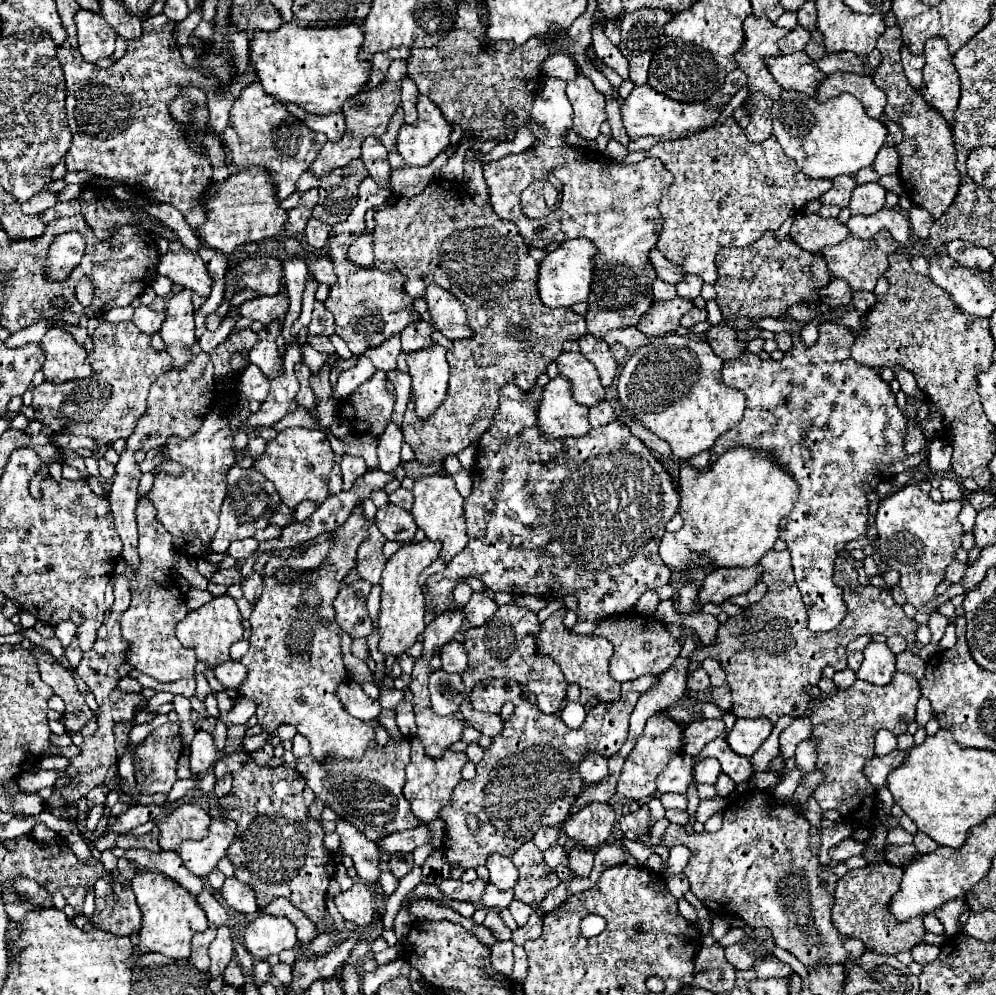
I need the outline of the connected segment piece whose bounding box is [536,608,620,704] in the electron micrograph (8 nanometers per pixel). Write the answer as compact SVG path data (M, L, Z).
M564 608L550 614L548 620L542 622L540 634L538 634L538 652L550 656L564 672L568 684L578 684L582 690L580 702L588 704L592 698L600 702L614 702L620 700L620 682L612 680L608 674L608 664L612 658L612 644L606 638L596 638L596 636L580 636L568 632L568 628L562 624L564 618Z

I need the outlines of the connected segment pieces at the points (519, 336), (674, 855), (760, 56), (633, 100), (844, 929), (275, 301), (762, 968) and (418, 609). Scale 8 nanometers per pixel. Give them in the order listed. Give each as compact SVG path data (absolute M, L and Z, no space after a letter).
M438 178L422 194L414 198L398 198L396 204L378 210L374 218L374 256L384 262L394 262L400 268L400 272L406 276L404 288L410 296L420 298L430 284L438 284L452 292L468 312L468 326L472 328L472 336L456 340L454 348L448 350L450 384L444 404L436 408L428 420L418 420L414 414L414 402L410 400L402 424L404 440L412 446L416 460L422 464L440 462L451 454L457 455L474 440L480 440L482 434L492 426L494 414L498 410L498 394L504 384L516 384L524 392L532 390L536 378L546 372L546 366L564 352L562 344L566 340L578 340L580 336L588 334L586 322L582 316L576 316L572 308L552 310L540 302L536 288L538 262L528 254L528 246L524 244L516 224L496 216L492 206L476 206L466 188L458 182Z
M674 846L670 850L668 862L666 862L666 876L676 876L684 870L684 866L688 864L688 858L692 856L692 852L684 846Z
M748 16L746 22L744 22L744 36L746 36L746 40L744 40L740 52L736 52L736 58L734 58L734 60L738 62L738 68L746 74L748 96L746 96L746 100L744 100L744 104L742 104L742 112L744 112L746 116L750 116L750 112L752 112L752 100L750 100L750 98L752 98L756 92L762 92L762 94L768 96L770 100L780 98L782 88L780 88L780 86L776 84L776 80L770 76L770 72L768 72L768 68L766 68L766 64L764 64L764 58L766 58L766 56L776 56L776 54L780 54L778 40L780 40L786 32L788 32L788 30L776 28L776 26L774 26L770 20L766 20L766 18Z
M636 86L632 94L624 100L622 104L622 120L626 134L630 140L638 140L640 136L656 136L662 142L670 142L676 138L688 136L688 132L698 132L714 124L714 120L720 116L720 110L712 110L706 106L706 102L694 102L694 104L684 104L670 100L668 96L654 92L650 86Z
M882 862L882 864L870 864L866 868L850 870L846 876L842 876L834 892L834 908L832 908L832 920L834 926L840 930L840 934L858 938L868 946L868 950L890 954L890 956L896 956L898 952L912 950L914 946L918 946L926 934L926 928L922 924L924 916L914 916L904 924L888 916L888 900L892 898L892 894L900 890L902 874L904 874L902 868Z
M280 294L260 296L256 300L244 302L240 306L240 314L246 316L246 318L252 318L252 320L260 320L262 324L268 324L272 321L283 323L288 311L288 305L288 294L286 296L280 296Z
M766 956L764 960L756 960L754 970L756 970L758 978L786 978L792 972L792 968L788 964L780 962L774 956Z
M410 542L404 544L388 562L386 568L382 572L382 604L380 604L380 614L378 614L378 632L380 632L380 642L378 642L378 650L382 654L390 654L394 658L402 656L414 642L416 638L424 632L424 596L422 590L418 586L418 576L420 572L430 566L438 554L440 554L442 544L438 542Z

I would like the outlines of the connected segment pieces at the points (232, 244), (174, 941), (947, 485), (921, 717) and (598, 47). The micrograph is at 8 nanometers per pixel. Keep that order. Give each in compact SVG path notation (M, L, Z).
M244 168L236 174L230 174L220 184L210 184L204 192L204 208L206 222L198 226L194 234L210 248L216 248L224 254L234 252L246 242L260 242L284 232L286 210L282 210L276 200L272 176L262 168Z
M138 872L132 880L132 890L142 912L142 926L138 932L138 952L160 952L172 960L190 956L190 940L196 932L208 928L204 910L200 908L196 896L184 890L174 880L168 880L160 872Z
M944 478L944 480L940 482L940 492L942 492L944 500L954 500L954 498L958 500L958 498L964 496L962 488L958 486L958 482L956 482L954 478Z
M920 696L917 709L916 709L916 717L915 720L918 723L919 727L924 727L925 724L934 717L934 713L932 713L932 707L930 701L923 696Z
M596 22L592 28L592 46L596 50L596 56L610 68L614 68L624 80L628 78L628 62L624 56L620 56L620 50L606 38L604 34L606 22Z

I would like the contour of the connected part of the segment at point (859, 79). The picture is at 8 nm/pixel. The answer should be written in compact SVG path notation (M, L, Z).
M852 72L830 74L820 84L814 98L828 100L828 98L838 96L838 92L848 92L848 94L856 96L862 102L862 106L866 108L868 116L872 116L872 118L878 118L884 112L886 96L882 90L876 88L876 84L872 82L870 76L860 76L860 74L852 74Z

